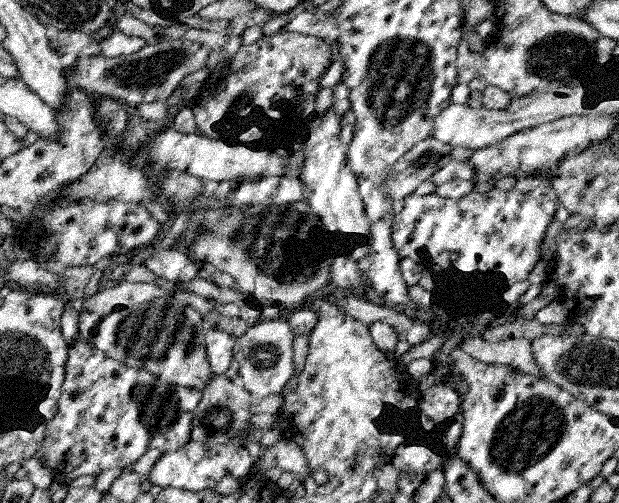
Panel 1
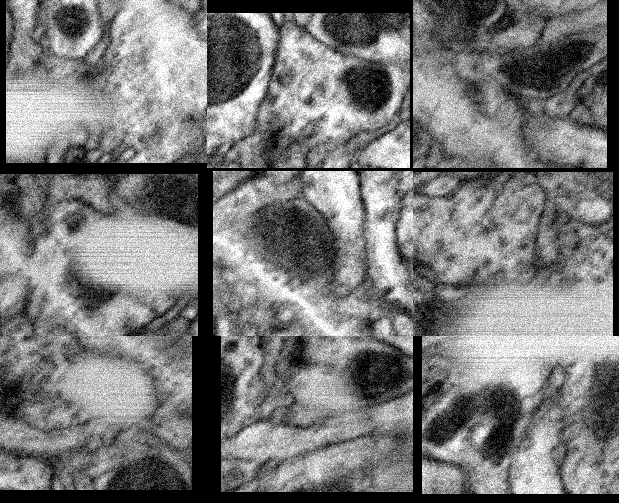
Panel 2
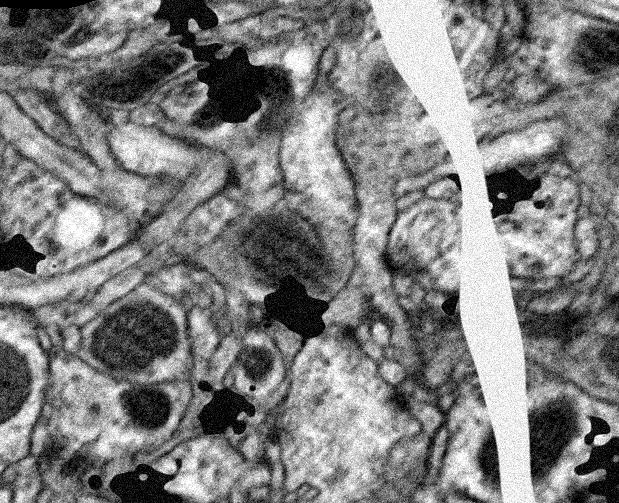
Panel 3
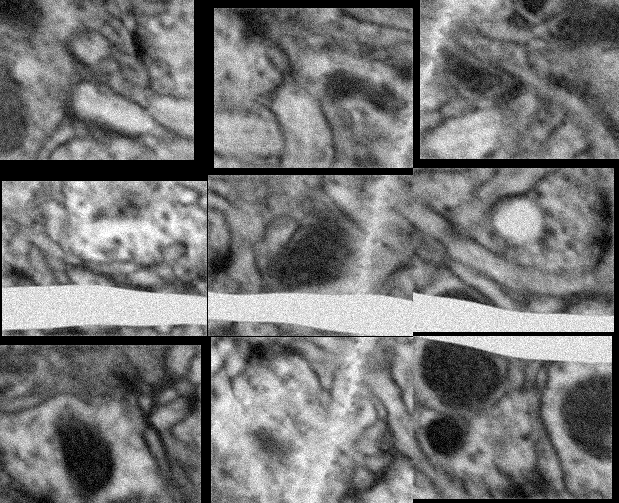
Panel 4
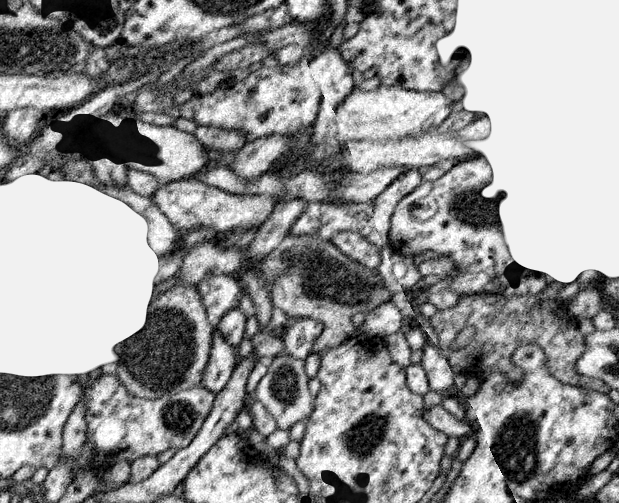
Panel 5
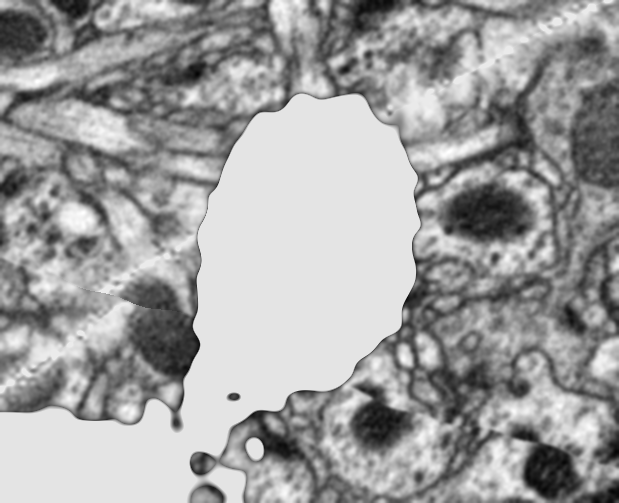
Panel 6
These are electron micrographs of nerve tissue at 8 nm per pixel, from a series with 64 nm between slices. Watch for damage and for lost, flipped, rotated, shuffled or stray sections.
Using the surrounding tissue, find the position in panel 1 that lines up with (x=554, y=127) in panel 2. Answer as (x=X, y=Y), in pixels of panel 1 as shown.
(x=159, y=132)

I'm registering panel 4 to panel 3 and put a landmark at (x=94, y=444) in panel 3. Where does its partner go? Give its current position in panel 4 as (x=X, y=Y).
(x=502, y=476)

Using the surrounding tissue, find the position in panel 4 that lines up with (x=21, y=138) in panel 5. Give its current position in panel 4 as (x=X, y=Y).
(x=615, y=118)

